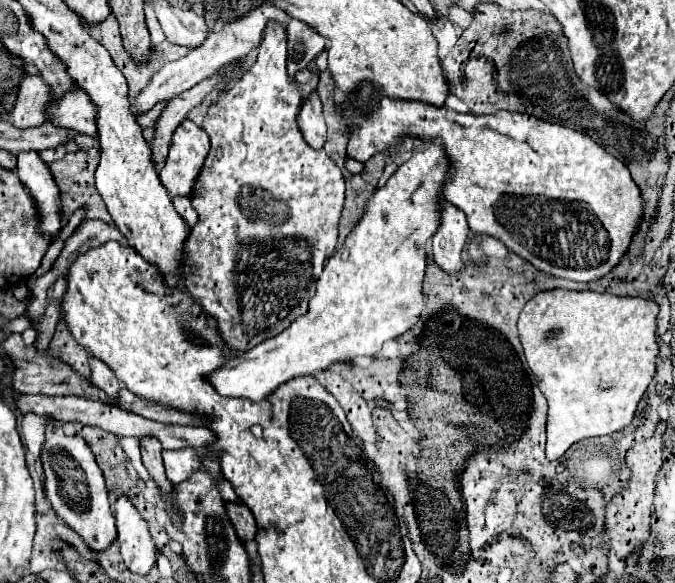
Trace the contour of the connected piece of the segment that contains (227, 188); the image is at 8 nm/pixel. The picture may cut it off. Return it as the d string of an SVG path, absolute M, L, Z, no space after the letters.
M268 25L268 33L264 33L264 41L258 49L256 63L208 109L208 115L206 115L202 127L210 135L212 147L210 147L210 153L204 161L204 167L196 179L196 185L190 193L192 207L198 213L198 223L192 227L192 241L188 241L188 257L192 257L192 269L194 269L192 281L188 281L188 293L216 321L218 333L222 335L224 343L238 353L244 353L244 351L252 349L254 345L258 345L260 341L266 341L268 337L278 335L296 317L306 313L308 301L310 301L312 293L316 291L316 277L320 277L322 267L324 267L326 259L332 255L336 239L338 239L338 219L340 219L340 211L342 211L342 203L344 203L344 177L342 177L340 167L326 155L324 149L312 149L304 141L304 137L296 125L298 111L300 111L300 91L296 89L296 85L292 85L292 81L286 73L286 29L280 29L280 25Z

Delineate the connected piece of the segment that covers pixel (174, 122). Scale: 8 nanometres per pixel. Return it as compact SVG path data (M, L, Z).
M208 77L206 81L198 83L196 87L184 91L180 97L168 101L162 115L156 119L156 125L152 129L152 137L148 139L148 145L152 149L152 161L154 165L160 165L168 153L168 141L174 133L174 129L180 125L180 121L188 115L188 111L198 105L206 95L210 95L216 87L218 77Z

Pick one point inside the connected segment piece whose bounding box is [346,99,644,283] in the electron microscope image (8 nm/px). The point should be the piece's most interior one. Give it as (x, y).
(551, 195)

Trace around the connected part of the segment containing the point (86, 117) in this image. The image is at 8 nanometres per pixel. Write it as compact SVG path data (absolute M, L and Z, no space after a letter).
M78 89L76 93L66 93L60 103L50 103L46 115L58 127L68 127L98 137L98 125L96 125L98 105L92 103L92 99L88 97L88 93L84 93L84 89Z

